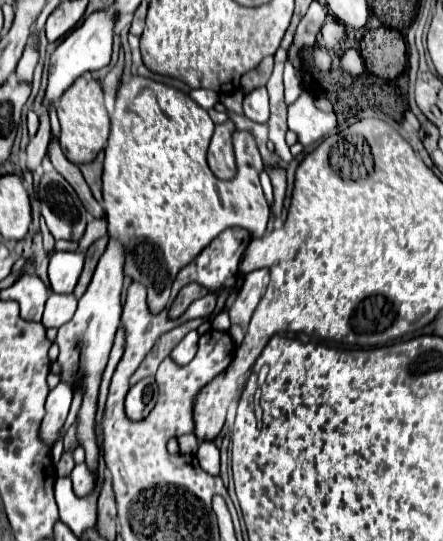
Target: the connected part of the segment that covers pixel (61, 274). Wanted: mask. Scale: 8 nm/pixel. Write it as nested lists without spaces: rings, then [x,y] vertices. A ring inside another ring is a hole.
[[[55,252],[49,262],[49,282],[57,294],[73,294],[83,272],[83,252]]]

